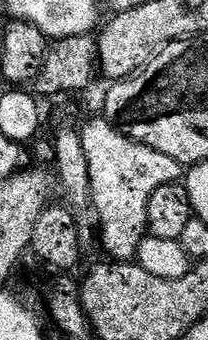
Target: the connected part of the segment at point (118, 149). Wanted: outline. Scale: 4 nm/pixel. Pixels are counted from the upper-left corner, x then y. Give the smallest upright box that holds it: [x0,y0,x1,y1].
[81,118,185,262]

